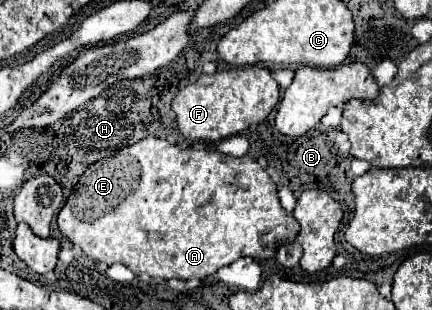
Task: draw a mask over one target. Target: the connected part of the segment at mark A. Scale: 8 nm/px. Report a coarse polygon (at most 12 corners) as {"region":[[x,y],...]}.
{"region":[[125,146],[141,182],[63,236],[97,262],[205,278],[299,234],[249,156]]}

